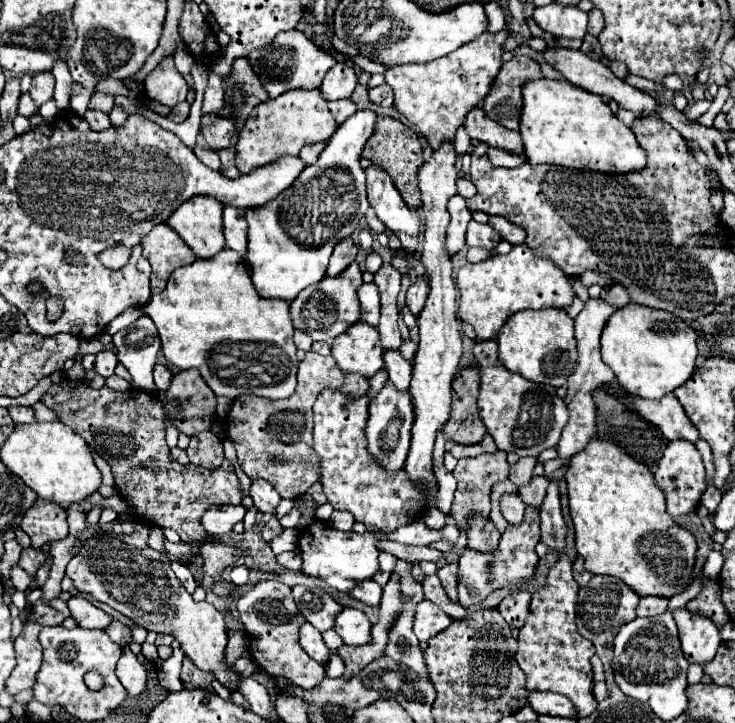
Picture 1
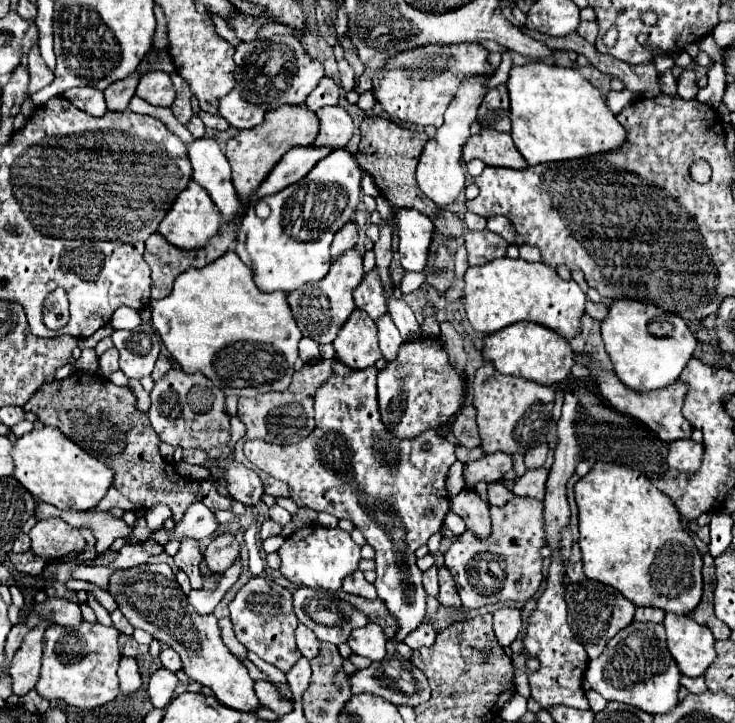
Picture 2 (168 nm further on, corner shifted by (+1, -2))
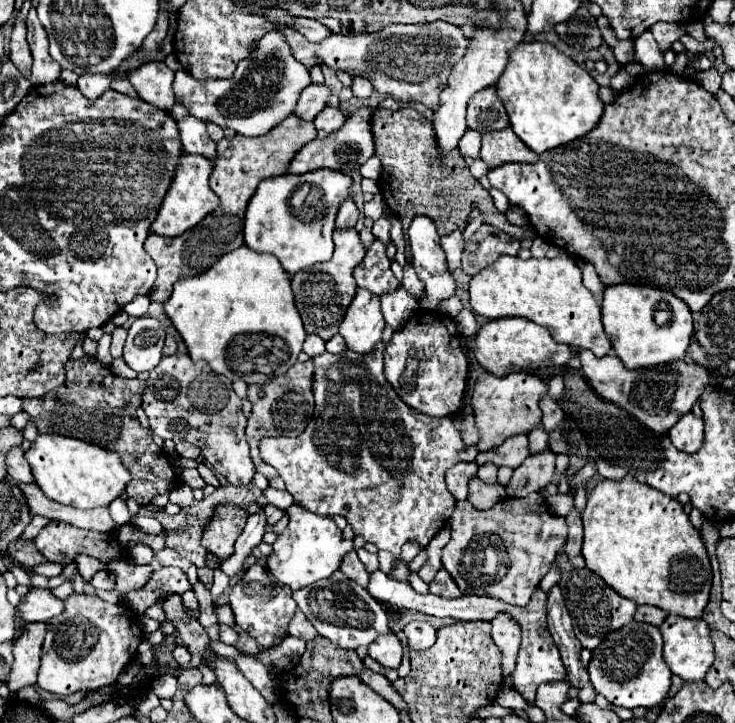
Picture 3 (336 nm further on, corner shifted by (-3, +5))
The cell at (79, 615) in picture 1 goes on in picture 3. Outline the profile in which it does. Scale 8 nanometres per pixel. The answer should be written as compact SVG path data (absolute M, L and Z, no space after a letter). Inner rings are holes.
M31 588L25 594L25 600L21 600L17 612L25 622L47 622L53 616L59 616L65 610L63 600L53 596L47 588Z

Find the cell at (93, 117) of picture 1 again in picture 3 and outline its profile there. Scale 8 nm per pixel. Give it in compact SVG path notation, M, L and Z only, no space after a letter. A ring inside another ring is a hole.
M81 76L77 82L77 88L87 96L87 100L97 100L109 86L111 76Z

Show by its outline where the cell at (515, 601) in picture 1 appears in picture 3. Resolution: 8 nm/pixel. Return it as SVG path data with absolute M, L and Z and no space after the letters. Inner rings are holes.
M495 616L491 624L491 636L503 654L503 676L507 676L515 668L515 658L521 646L521 628L517 628L517 620L509 620L507 616Z

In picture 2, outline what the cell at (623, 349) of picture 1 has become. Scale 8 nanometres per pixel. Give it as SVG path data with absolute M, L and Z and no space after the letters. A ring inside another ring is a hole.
M629 299L609 303L609 313L601 323L601 335L617 377L635 391L653 391L677 381L697 347L691 329L679 315Z

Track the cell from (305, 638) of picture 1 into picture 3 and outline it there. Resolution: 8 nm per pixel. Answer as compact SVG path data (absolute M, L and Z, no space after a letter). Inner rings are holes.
M297 610L289 622L289 634L301 638L303 642L309 642L317 636L317 630L313 628L313 624L309 624L309 620L305 620L305 616L301 616L301 610Z

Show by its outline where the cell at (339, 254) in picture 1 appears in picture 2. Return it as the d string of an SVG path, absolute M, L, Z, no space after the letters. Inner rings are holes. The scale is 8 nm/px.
M349 221L337 231L337 235L331 243L331 259L337 259L337 255L341 255L341 251L353 249L355 243L357 243L357 227L353 221Z

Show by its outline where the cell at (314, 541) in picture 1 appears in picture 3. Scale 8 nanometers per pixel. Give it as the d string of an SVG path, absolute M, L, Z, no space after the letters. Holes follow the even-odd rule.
M293 504L287 514L291 520L273 544L273 554L269 556L269 572L281 584L289 586L291 590L299 590L317 580L329 578L335 570L339 570L343 556L353 550L353 540L343 538L341 530L331 518L317 516L299 504Z

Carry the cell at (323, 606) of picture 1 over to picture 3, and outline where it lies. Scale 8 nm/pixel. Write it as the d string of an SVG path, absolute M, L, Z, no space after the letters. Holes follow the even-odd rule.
M335 572L327 580L321 580L317 584L293 592L293 598L301 608L301 612L315 626L315 630L341 648L355 650L359 646L367 646L379 634L389 630L385 608L377 604L377 600L373 600L373 596L365 588L353 584L343 572Z

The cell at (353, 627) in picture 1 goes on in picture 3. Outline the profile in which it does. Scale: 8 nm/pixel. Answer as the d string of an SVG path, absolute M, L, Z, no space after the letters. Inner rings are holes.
M393 632L379 636L373 644L369 644L369 656L373 660L377 660L381 666L399 668L401 656L403 656L403 648L401 648L399 638Z

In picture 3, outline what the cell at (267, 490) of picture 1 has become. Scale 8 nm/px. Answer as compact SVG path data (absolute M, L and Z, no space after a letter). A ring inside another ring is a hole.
M173 354L161 360L161 364L149 374L147 388L143 392L143 410L149 418L151 430L173 442L191 442L201 448L203 458L233 486L249 486L255 476L255 466L249 456L249 444L245 440L245 416L241 412L241 400L233 392L231 382L225 376L217 376L207 362L191 362L187 354Z

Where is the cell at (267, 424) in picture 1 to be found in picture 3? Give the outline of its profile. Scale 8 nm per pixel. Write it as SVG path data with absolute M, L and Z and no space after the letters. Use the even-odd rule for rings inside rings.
M313 360L297 362L293 368L289 368L287 374L277 376L275 380L267 384L253 384L247 390L247 400L253 404L251 416L247 420L247 442L251 446L251 458L255 464L255 470L263 474L267 480L277 478L277 470L273 470L269 464L265 464L259 456L259 440L263 436L297 436L301 434L315 410L315 398L313 398Z

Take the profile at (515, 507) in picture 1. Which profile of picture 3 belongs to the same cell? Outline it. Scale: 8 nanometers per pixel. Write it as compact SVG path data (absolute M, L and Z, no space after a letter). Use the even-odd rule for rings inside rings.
M483 464L483 466L479 466L477 476L479 476L483 482L487 482L487 484L497 484L497 466L493 466L493 464Z

